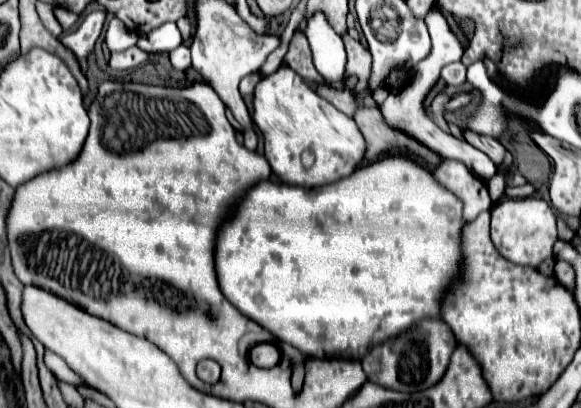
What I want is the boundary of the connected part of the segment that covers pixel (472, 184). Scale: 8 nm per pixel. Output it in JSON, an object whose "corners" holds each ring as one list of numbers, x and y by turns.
{"corners":[[445,160,437,170,435,178,455,192,465,204,465,220,473,222,481,212,491,208,491,198,487,190,487,182,477,178,465,164,457,160]]}

